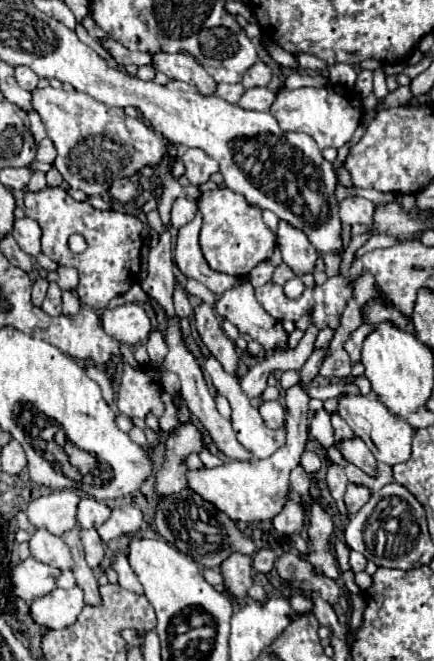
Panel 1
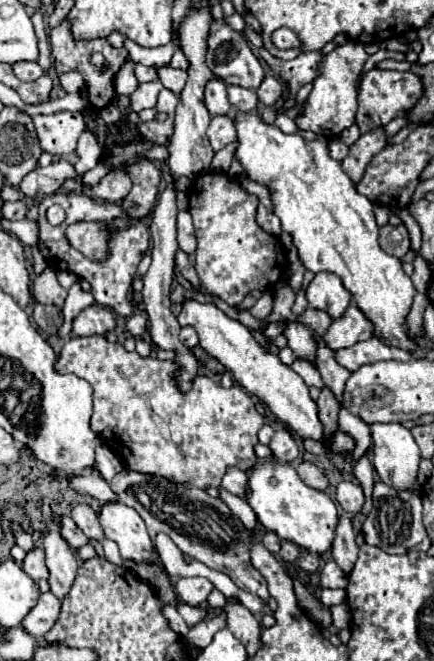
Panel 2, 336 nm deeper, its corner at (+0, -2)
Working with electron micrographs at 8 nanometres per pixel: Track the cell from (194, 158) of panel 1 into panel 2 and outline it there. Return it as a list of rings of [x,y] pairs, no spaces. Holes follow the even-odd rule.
[[[217,115],[211,119],[209,129],[207,129],[207,137],[211,141],[213,151],[223,149],[225,145],[235,141],[235,125],[231,125],[231,117],[227,115]]]

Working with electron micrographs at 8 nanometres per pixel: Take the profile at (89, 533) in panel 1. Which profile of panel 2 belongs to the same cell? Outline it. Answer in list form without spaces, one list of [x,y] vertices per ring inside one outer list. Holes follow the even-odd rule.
[[[63,517],[61,525],[63,525],[61,533],[63,533],[65,541],[67,541],[73,549],[79,549],[79,547],[83,547],[83,545],[89,543],[89,539],[83,535],[83,531],[75,525],[75,521],[73,521],[71,517]]]

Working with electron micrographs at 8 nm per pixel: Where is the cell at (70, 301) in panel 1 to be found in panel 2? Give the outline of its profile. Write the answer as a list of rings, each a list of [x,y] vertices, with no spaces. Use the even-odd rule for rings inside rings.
[[[99,335],[71,337],[61,349],[55,369],[59,373],[73,373],[91,383],[95,401],[91,429],[107,445],[111,445],[111,449],[115,449],[125,465],[133,471],[167,477],[175,483],[187,481],[195,487],[205,489],[207,485],[219,487],[227,467],[235,465],[247,471],[257,461],[253,447],[257,445],[257,431],[263,427],[263,417],[257,413],[251,395],[241,385],[225,389],[213,383],[209,377],[197,375],[191,391],[179,393],[173,379],[173,371],[177,369],[173,361],[139,357],[139,353],[129,353],[123,345],[109,343],[105,337]]]

